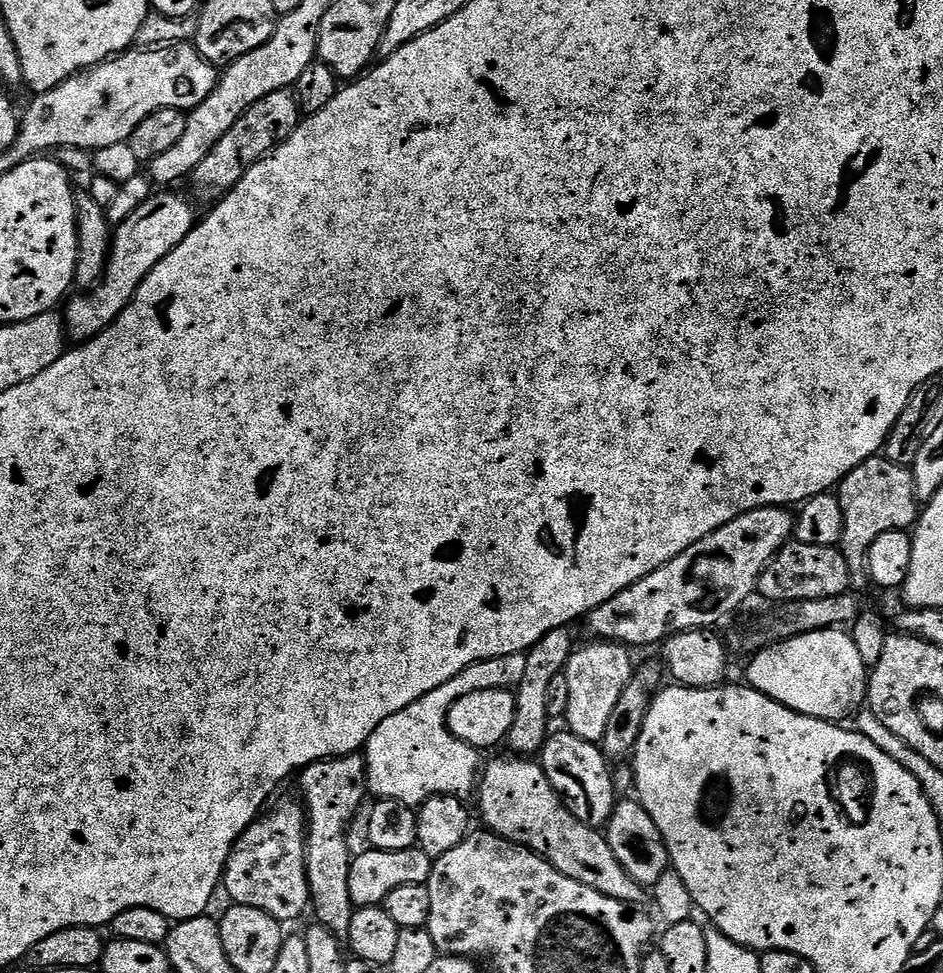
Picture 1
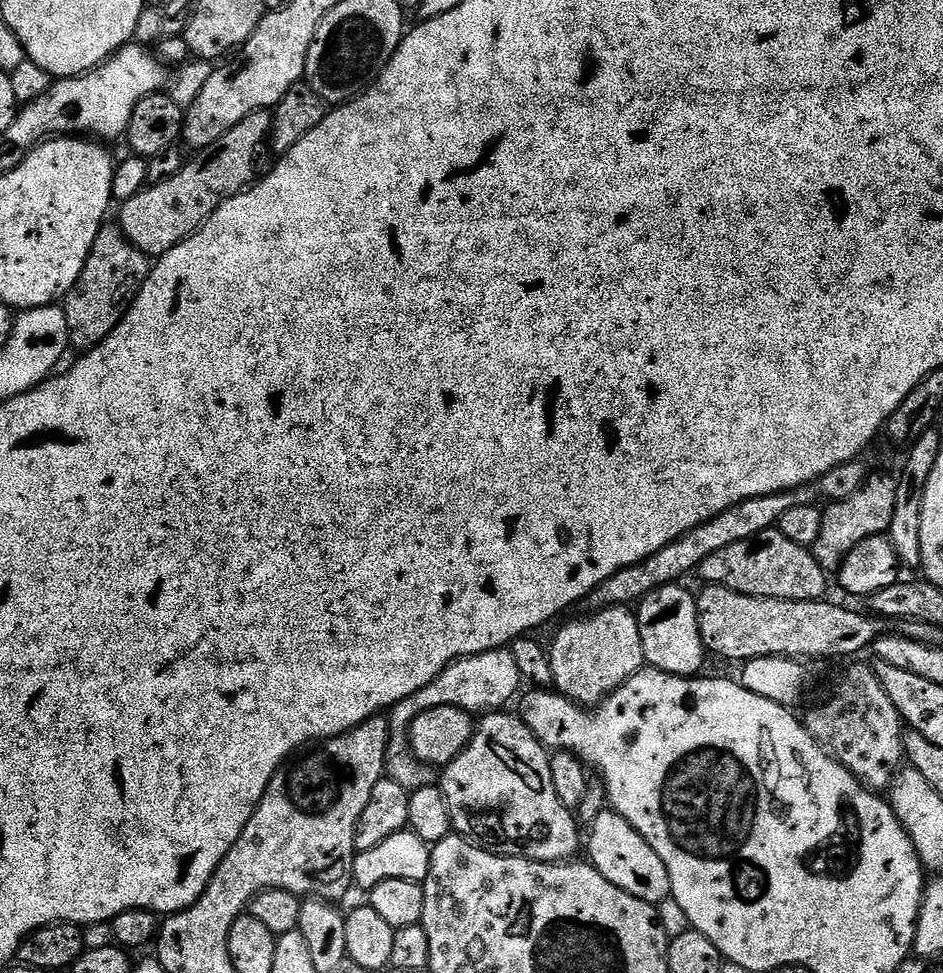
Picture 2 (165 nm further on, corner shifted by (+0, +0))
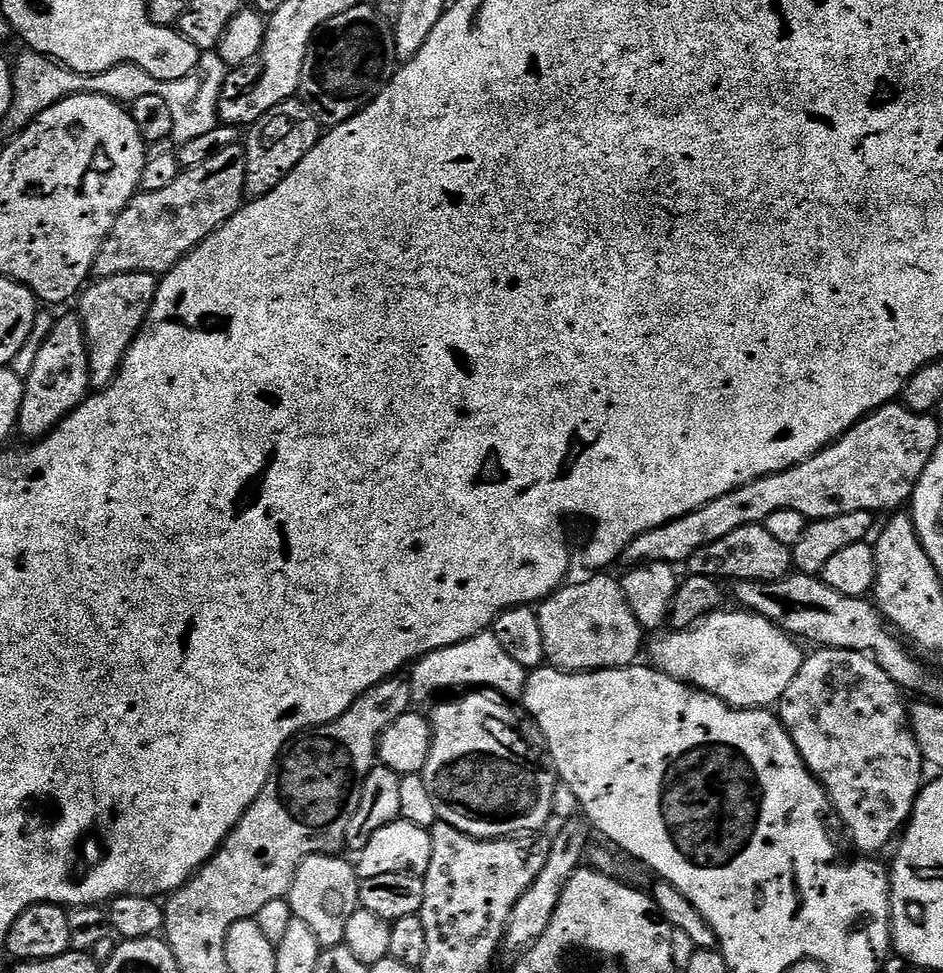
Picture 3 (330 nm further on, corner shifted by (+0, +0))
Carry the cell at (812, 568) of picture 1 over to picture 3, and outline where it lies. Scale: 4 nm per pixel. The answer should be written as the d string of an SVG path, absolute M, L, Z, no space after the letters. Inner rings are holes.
M751 524L734 530L734 534L726 534L726 538L718 538L718 542L710 542L710 546L702 546L702 550L695 552L686 562L686 568L694 576L710 576L720 582L731 582L780 580L793 571L794 565L789 545L773 538L763 524Z

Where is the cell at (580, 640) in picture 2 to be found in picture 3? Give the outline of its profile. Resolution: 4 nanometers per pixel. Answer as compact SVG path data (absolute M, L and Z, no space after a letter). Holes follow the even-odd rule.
M608 574L592 575L596 576L582 581L581 584L569 583L561 587L538 608L542 642L546 645L546 661L561 672L599 672L602 668L629 668L641 659L640 643L643 642L646 632L641 628L638 618L634 618L620 580L617 577L604 576Z

